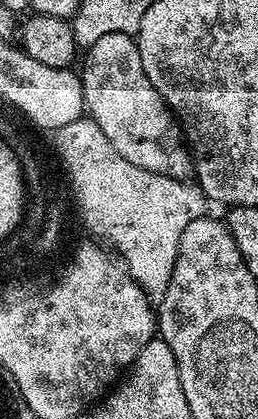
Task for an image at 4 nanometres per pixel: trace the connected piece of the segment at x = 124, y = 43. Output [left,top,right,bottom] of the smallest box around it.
[79,33,193,181]

